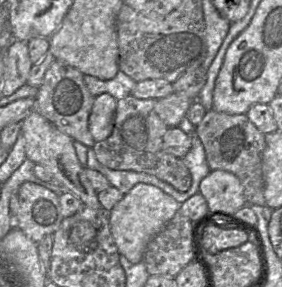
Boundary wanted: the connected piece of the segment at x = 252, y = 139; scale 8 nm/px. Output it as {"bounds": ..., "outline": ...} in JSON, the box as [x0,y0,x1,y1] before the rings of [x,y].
{"bounds":[196,109,266,205],"outline":[[[211,109],[197,125],[196,134],[204,146],[210,170],[224,170],[236,175],[243,186],[246,205],[266,205],[262,173],[265,135],[251,122],[247,114],[228,114]]]}

